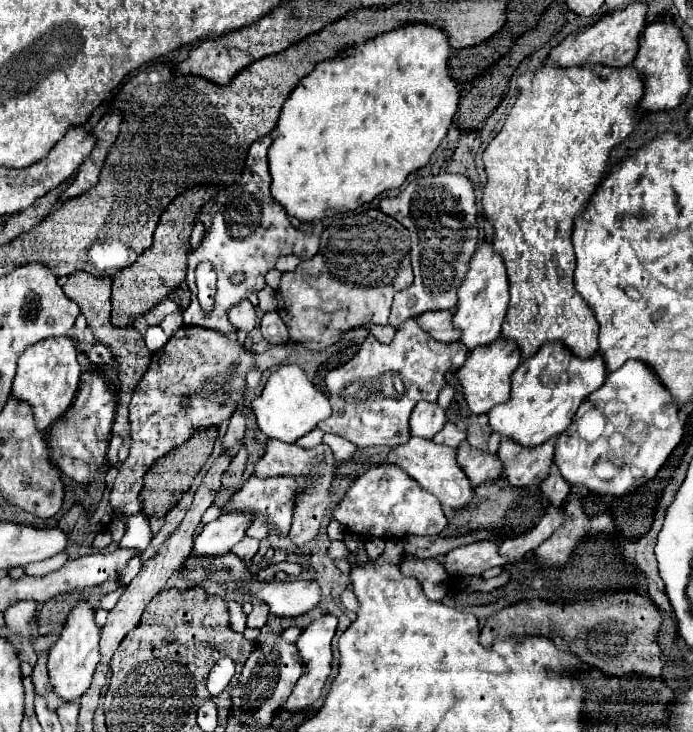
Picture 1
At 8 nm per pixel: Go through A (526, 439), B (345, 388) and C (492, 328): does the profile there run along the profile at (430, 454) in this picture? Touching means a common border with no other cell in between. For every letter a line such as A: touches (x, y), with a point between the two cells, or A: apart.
A: apart
B: touches (401, 443)
C: apart

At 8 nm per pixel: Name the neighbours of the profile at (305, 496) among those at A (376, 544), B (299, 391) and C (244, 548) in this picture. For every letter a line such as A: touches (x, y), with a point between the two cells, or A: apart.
A: apart
B: touches (281, 440)
C: apart

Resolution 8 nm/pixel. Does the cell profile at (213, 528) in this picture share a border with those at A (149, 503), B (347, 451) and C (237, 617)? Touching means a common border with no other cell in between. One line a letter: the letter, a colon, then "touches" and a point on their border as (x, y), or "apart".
A: apart
B: apart
C: apart

